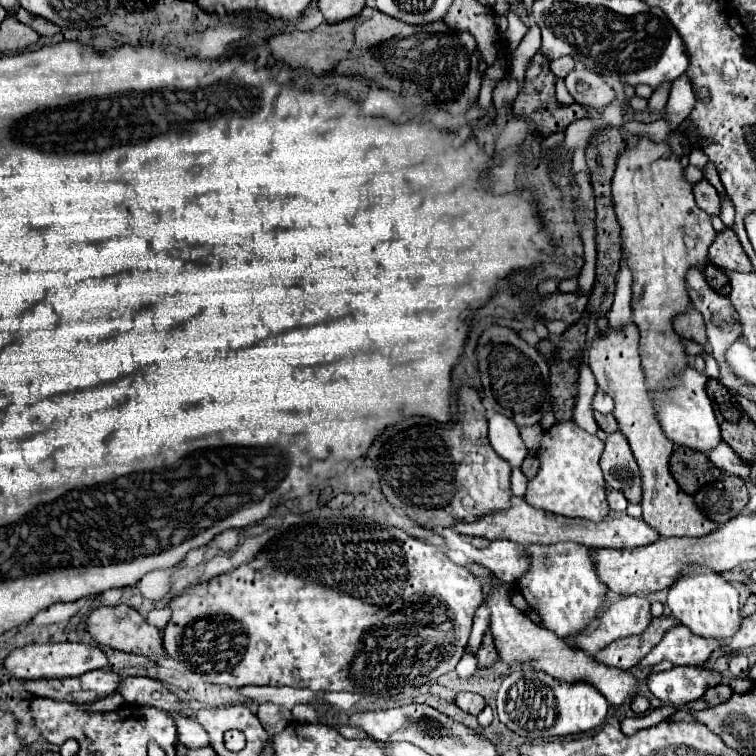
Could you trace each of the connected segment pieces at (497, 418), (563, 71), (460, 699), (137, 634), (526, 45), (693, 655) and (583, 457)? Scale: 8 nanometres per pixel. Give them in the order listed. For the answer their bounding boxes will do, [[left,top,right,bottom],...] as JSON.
[[488,414,528,468],[550,56,574,78],[456,692,486,716],[86,604,166,660],[510,26,540,84],[638,624,718,666],[526,424,608,520]]

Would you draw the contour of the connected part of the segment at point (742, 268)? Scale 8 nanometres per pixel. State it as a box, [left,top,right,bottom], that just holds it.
[708,229,752,272]

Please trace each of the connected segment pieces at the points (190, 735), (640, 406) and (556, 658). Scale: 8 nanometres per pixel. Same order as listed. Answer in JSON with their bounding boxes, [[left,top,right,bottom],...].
[[170,714,208,750],[588,324,718,538],[468,564,636,708]]

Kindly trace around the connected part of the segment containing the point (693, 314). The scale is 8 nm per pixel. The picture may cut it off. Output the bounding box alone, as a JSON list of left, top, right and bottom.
[674,308,708,346]

